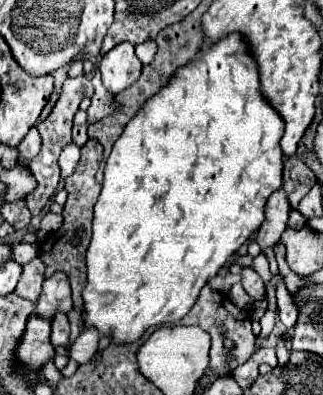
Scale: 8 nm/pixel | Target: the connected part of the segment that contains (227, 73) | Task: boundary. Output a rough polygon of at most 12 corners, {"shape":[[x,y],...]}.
{"shape":[[240,37],[114,143],[84,327],[180,321],[264,221],[284,121]]}

